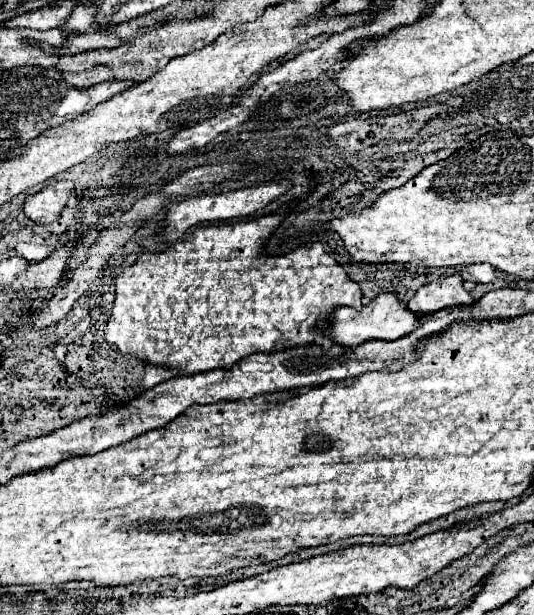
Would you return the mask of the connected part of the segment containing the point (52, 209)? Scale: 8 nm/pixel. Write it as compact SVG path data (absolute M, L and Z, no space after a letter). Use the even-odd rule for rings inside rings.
M59 181L35 195L29 195L23 205L23 213L37 225L55 223L67 205L67 199L73 195L75 185L71 181Z

